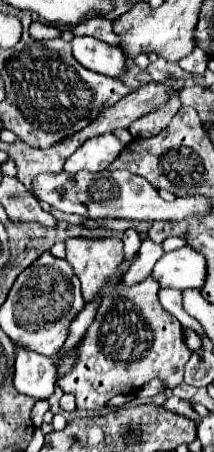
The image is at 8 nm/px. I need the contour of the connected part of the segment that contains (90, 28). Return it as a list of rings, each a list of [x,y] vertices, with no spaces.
[[[95,17],[83,25],[77,25],[73,27],[73,35],[91,35],[99,41],[105,41],[109,45],[119,45],[119,37],[113,33],[113,23],[109,19],[101,19],[101,17]]]

